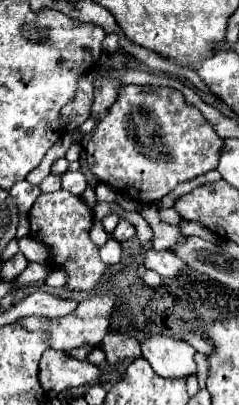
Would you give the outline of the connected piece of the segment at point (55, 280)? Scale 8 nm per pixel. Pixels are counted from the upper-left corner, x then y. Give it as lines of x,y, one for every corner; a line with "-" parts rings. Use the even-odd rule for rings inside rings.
53,270
49,273
45,283
50,287
60,287
65,285
67,277
64,270

